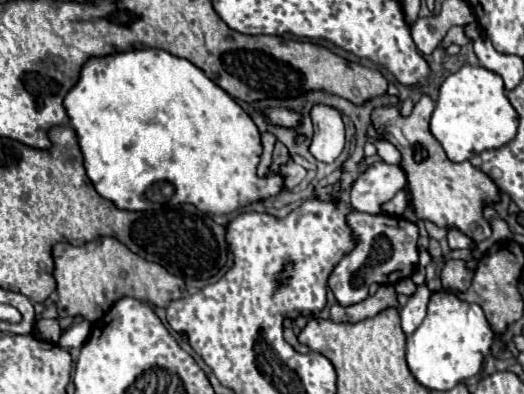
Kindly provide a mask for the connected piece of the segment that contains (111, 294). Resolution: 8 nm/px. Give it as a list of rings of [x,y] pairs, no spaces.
[[[99,237],[85,245],[73,247],[69,243],[57,243],[53,247],[53,277],[57,281],[57,313],[59,317],[83,315],[87,321],[101,319],[109,307],[123,295],[149,301],[157,307],[167,307],[173,301],[171,293],[185,293],[183,279],[171,275],[159,263],[145,261],[143,257],[129,251],[115,237]]]

